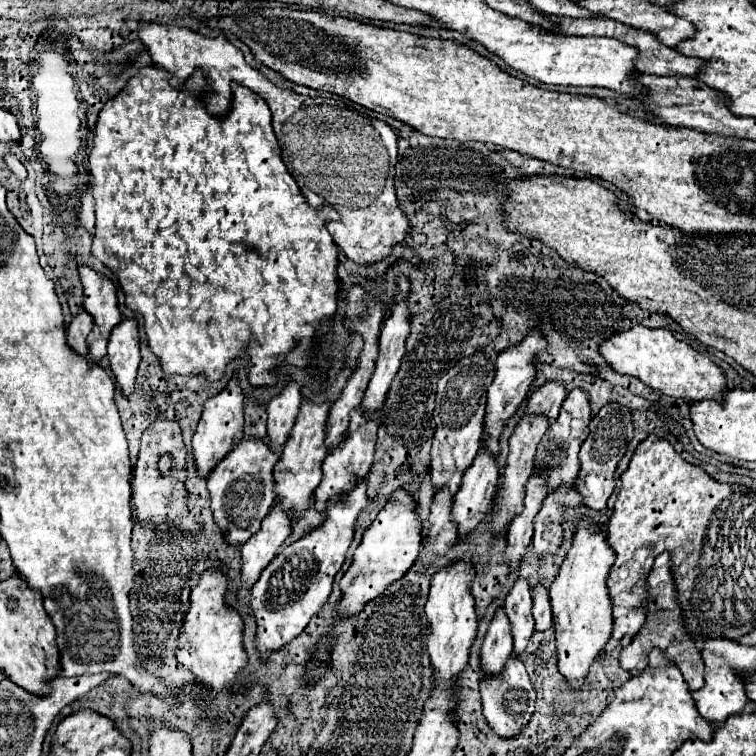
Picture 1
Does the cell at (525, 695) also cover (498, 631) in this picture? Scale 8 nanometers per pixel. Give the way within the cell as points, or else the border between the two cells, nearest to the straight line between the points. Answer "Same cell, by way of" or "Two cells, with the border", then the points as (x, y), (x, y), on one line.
Two cells, with the border (483, 677), (499, 676), (503, 672), (503, 669), (505, 668), (505, 665), (507, 664), (509, 657), (511, 656)

